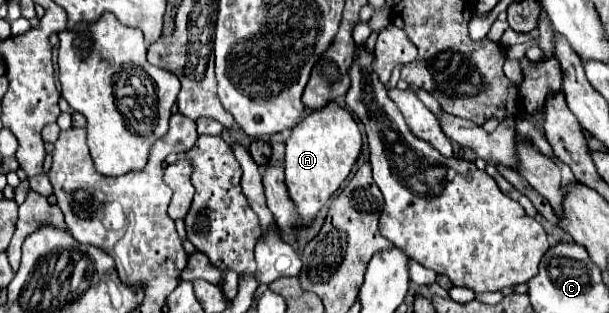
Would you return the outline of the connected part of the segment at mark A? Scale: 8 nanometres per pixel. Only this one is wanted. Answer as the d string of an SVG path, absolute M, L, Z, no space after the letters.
M336 102L324 106L318 112L308 114L294 128L286 140L286 188L288 196L296 206L300 224L308 228L316 218L318 210L330 200L340 184L350 174L362 148L362 134L352 114L340 108Z

